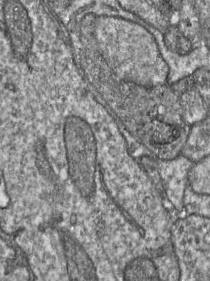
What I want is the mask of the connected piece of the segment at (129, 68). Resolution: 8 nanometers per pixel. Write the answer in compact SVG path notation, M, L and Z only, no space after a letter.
M96 16L94 33L102 57L120 80L145 87L167 84L169 67L154 37L144 27L120 17Z

